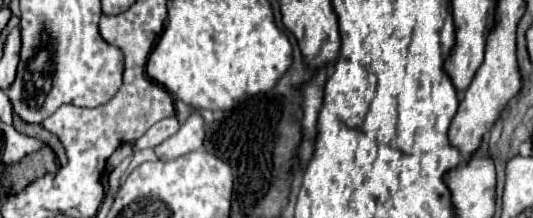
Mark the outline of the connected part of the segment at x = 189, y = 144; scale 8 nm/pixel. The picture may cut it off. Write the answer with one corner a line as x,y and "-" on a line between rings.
191,109
187,121
181,125
181,129
159,143
155,147
155,153
161,161
171,161
181,155
187,155
191,151
199,151
205,141
205,121
197,113
197,109

